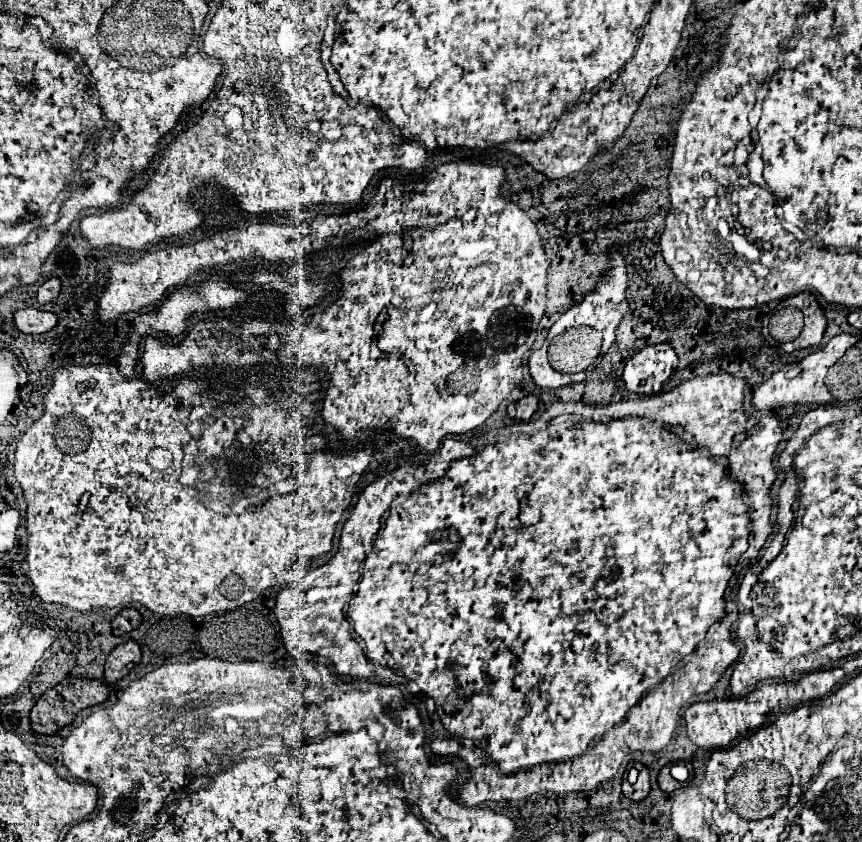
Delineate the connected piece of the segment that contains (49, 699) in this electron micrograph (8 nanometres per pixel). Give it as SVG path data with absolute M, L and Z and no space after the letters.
M66 679L64 683L52 687L50 691L46 691L38 701L36 705L32 707L32 713L30 713L30 725L36 733L42 733L42 735L54 735L56 731L60 731L62 727L70 725L74 721L74 717L86 709L86 707L92 707L92 705L98 705L102 701L108 699L108 687L96 679Z

